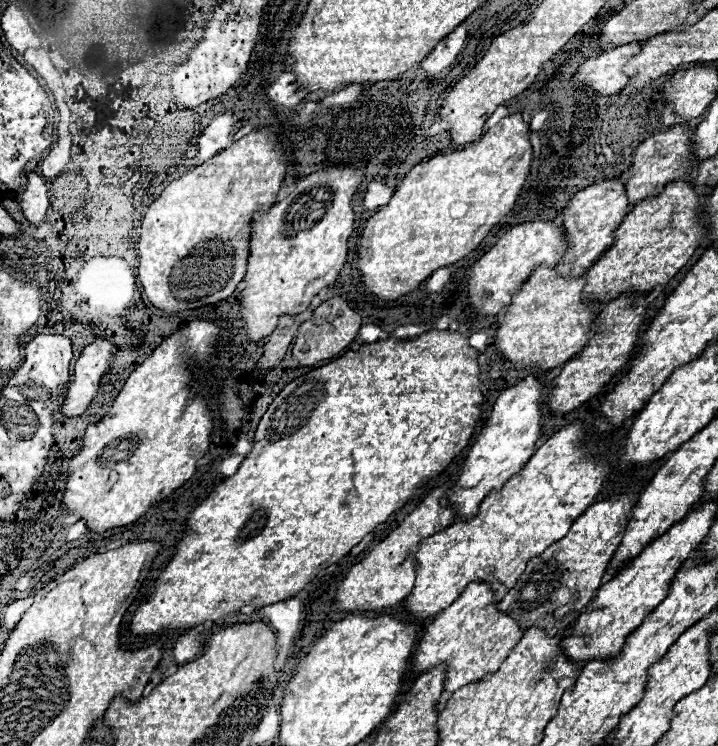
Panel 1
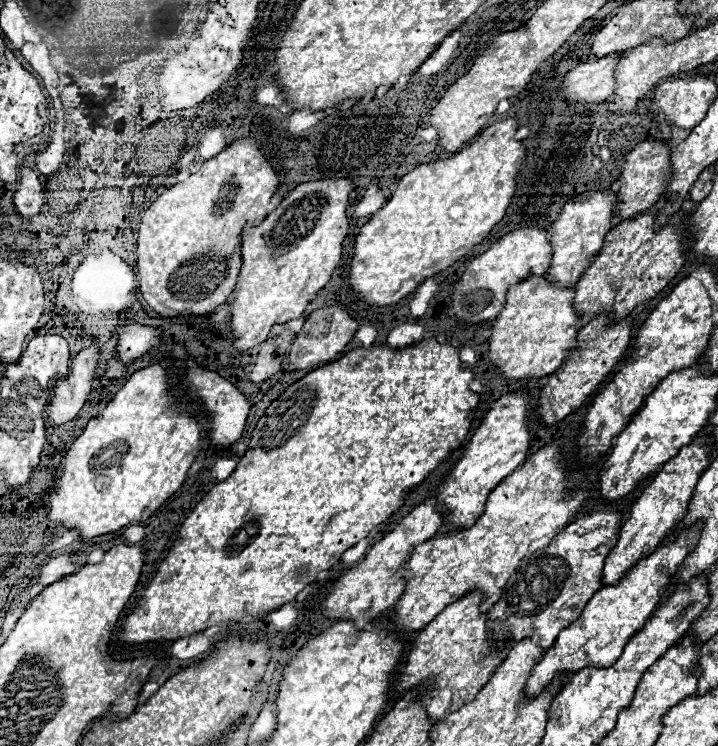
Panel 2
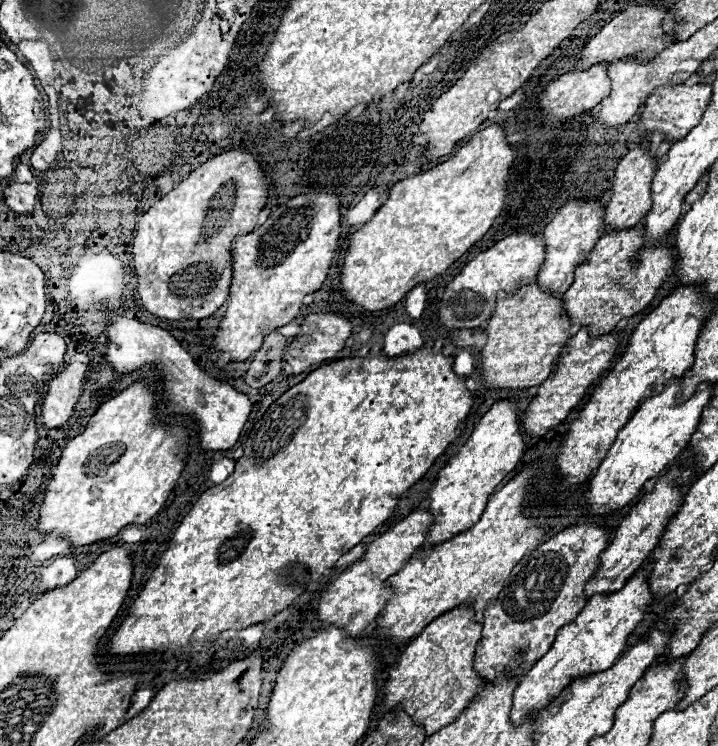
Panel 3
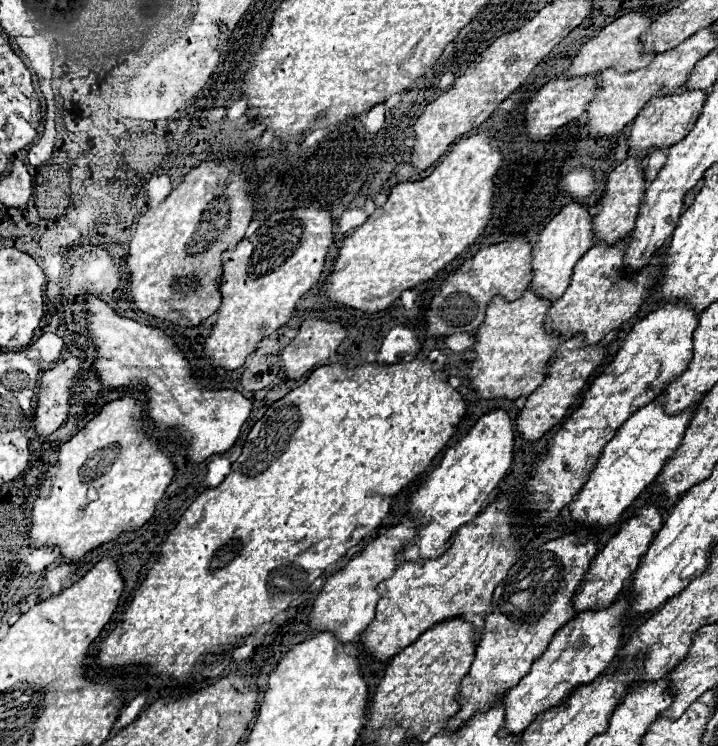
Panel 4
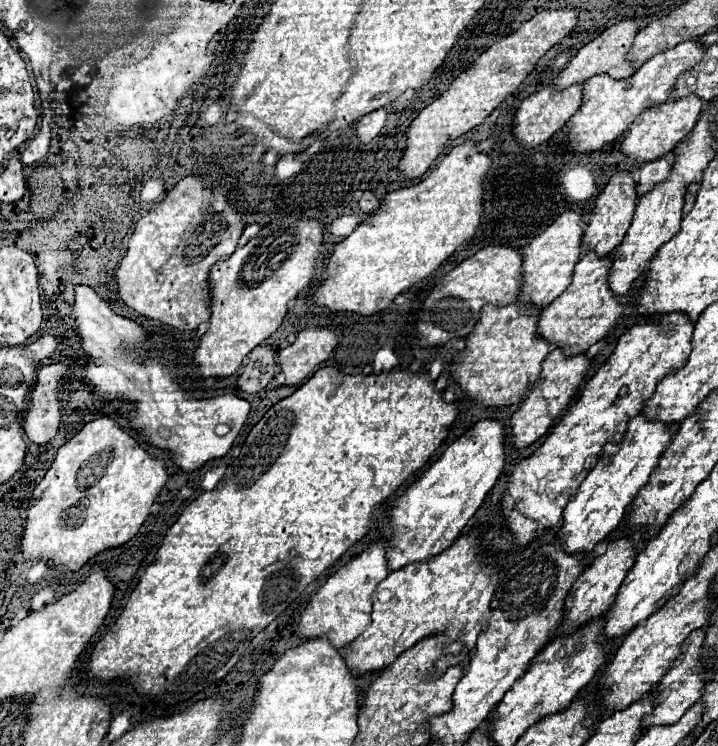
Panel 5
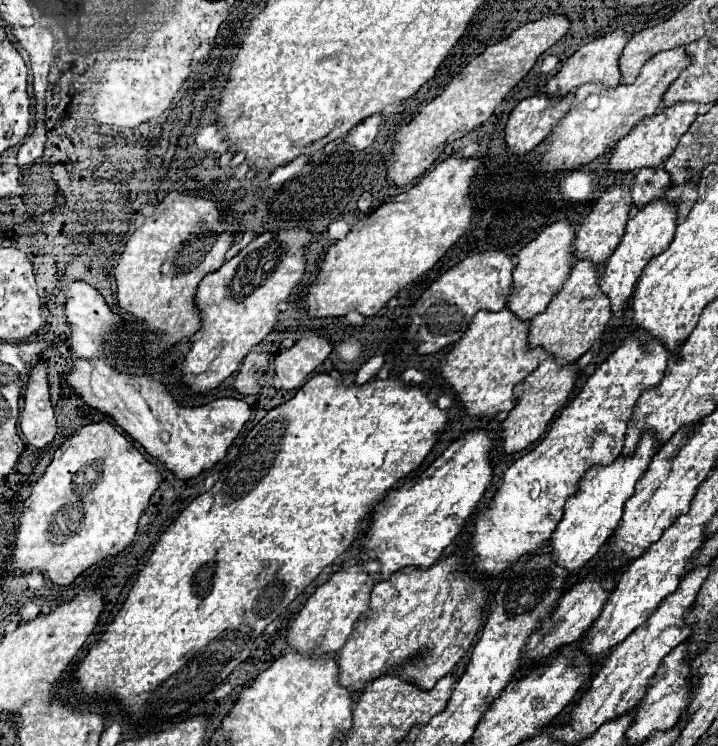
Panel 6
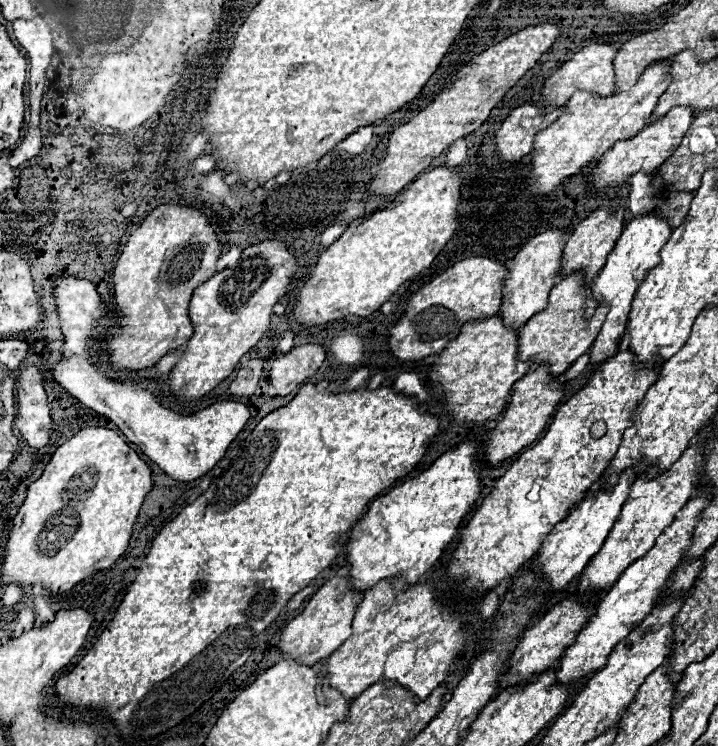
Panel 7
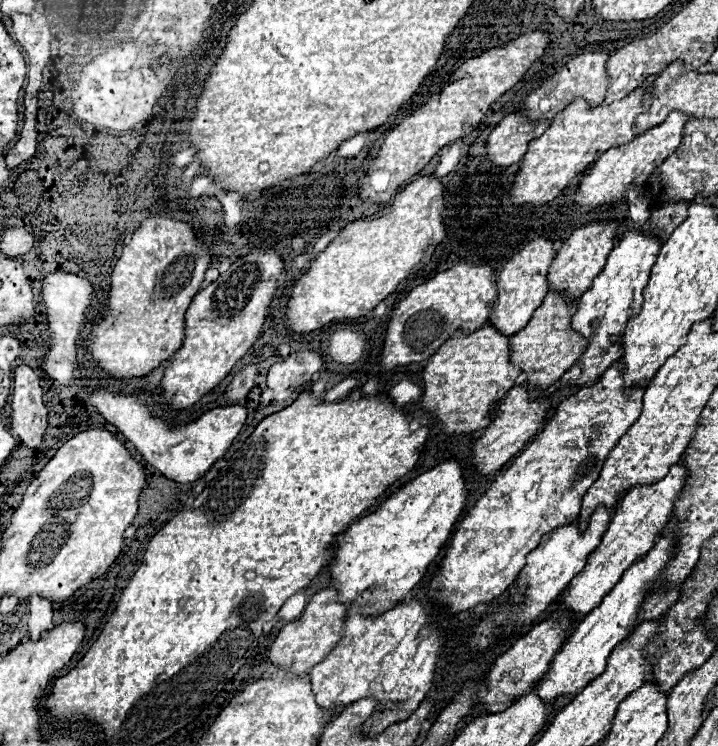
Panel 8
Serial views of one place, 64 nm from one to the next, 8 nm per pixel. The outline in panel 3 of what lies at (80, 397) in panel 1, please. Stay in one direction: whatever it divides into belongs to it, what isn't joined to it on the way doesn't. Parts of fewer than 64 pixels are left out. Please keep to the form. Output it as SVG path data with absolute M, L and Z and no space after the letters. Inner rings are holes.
M76 354L66 362L66 368L52 374L46 384L46 396L42 400L42 412L40 412L40 424L48 430L60 428L72 414L76 400L82 394L82 380L88 370L88 356Z

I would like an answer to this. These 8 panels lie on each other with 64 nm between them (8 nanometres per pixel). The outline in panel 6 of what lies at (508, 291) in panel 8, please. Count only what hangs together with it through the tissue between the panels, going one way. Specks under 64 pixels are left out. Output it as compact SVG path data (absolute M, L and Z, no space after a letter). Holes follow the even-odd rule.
M556 222L556 224L548 226L544 232L540 232L530 244L526 244L516 254L518 264L514 268L512 292L508 296L506 308L512 314L516 314L518 320L530 320L532 316L544 312L548 302L556 294L556 290L560 290L562 284L566 282L566 278L574 266L572 238L574 238L574 228L568 222Z

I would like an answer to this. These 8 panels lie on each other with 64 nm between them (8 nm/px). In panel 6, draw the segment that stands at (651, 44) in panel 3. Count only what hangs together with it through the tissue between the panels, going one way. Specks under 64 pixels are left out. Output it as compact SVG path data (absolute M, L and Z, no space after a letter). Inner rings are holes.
M614 30L612 34L600 38L600 40L594 40L586 46L582 46L574 56L570 56L566 60L566 64L560 68L560 72L548 80L546 84L546 94L548 96L556 96L556 98L562 98L566 96L568 92L584 86L584 84L602 84L602 86L608 86L608 88L616 88L618 86L618 78L620 78L620 70L618 70L618 58L620 58L620 52L624 50L626 46L626 40L630 36L626 36L624 30Z

